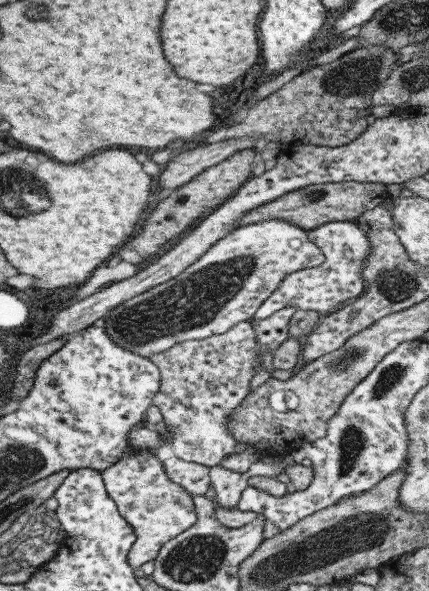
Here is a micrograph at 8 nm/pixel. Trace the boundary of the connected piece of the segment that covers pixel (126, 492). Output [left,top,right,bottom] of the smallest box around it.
[101,450,197,569]

